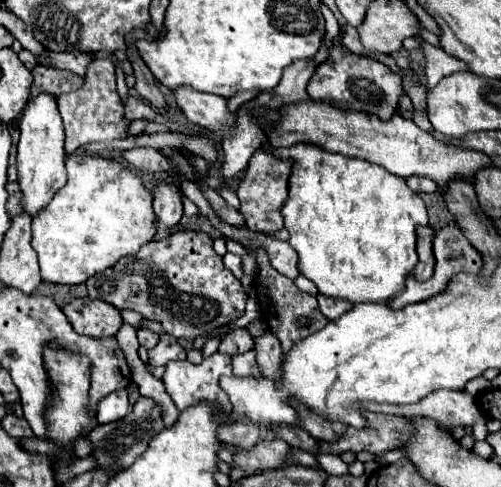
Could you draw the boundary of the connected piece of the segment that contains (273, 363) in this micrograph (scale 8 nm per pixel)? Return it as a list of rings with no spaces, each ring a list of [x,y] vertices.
[[[265,332],[263,336],[255,338],[255,352],[261,374],[267,374],[267,378],[275,378],[275,374],[279,374],[279,362],[281,362],[279,340],[271,332]]]

